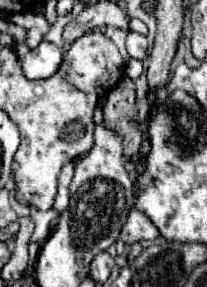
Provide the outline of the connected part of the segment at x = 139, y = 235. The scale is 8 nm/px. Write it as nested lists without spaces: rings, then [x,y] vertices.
[[[132,209],[128,215],[128,221],[124,223],[122,231],[120,231],[120,239],[128,245],[136,243],[136,241],[144,241],[144,239],[156,239],[160,233],[154,227],[154,223],[140,211]]]

